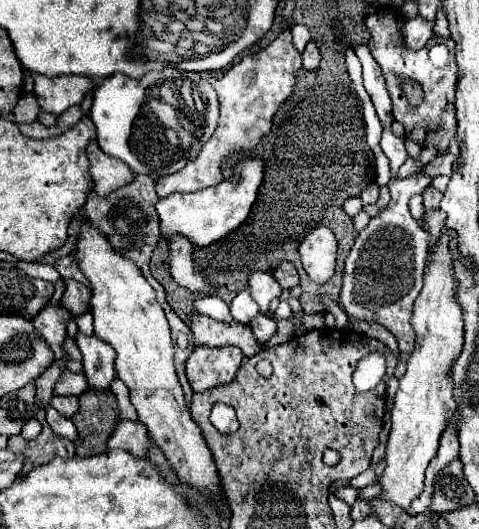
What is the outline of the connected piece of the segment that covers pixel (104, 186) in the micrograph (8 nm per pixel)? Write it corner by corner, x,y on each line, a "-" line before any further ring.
96,140
88,142
86,156
90,160
90,176
94,182
94,190
100,192
100,196
110,194
112,190
128,184
134,178
130,168
124,162
104,154

